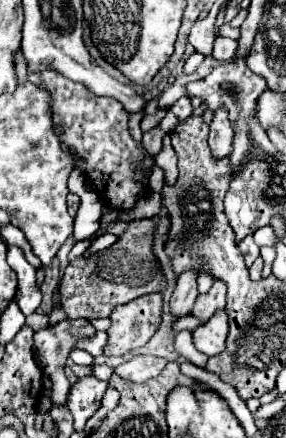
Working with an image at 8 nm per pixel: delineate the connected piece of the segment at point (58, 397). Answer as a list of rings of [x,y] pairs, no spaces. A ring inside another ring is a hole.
[[[86,318],[62,320],[56,326],[48,326],[34,334],[38,366],[52,380],[52,406],[62,406],[68,398],[68,378],[64,374],[64,362],[68,354],[76,348],[78,340],[94,334],[96,328]]]

